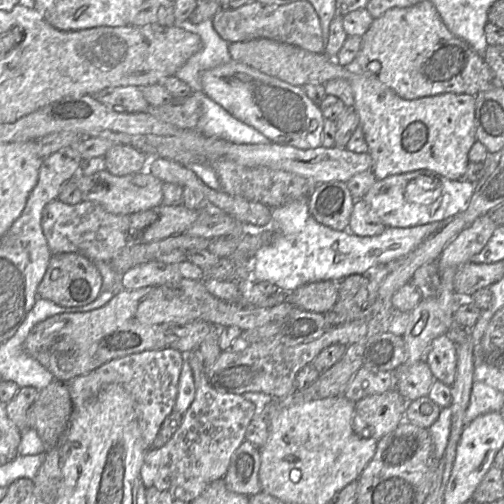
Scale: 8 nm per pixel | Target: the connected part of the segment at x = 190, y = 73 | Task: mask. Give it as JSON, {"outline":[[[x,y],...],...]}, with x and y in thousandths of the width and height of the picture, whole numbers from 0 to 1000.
{"outline":[[[421,36],[377,56],[399,75],[401,93],[343,151],[367,163],[383,183],[401,183],[401,143],[446,127],[460,117],[452,103],[454,85],[425,60]]]}

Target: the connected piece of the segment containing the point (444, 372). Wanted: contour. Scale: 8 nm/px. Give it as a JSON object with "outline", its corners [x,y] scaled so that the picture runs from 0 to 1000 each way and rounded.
{"outline":[[[889,663],[863,671],[843,708],[861,750],[887,766],[897,766],[905,750],[907,683]]]}

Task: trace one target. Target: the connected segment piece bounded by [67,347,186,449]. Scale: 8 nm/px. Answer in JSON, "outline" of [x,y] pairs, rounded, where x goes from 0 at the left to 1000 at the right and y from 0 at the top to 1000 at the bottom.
{"outline":[[[329,688],[220,714],[175,742],[133,758],[145,812],[187,796],[212,766],[236,762],[266,794],[270,831],[288,883],[296,891],[306,889],[306,873],[325,833],[345,813],[367,706],[351,692]]]}

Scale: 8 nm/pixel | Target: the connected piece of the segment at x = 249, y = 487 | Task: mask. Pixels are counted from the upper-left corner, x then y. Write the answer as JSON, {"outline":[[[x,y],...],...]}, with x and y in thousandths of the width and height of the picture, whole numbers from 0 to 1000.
{"outline":[[[486,873],[460,903],[442,948],[452,972],[492,986],[520,976],[514,954],[516,925],[516,891]]]}

